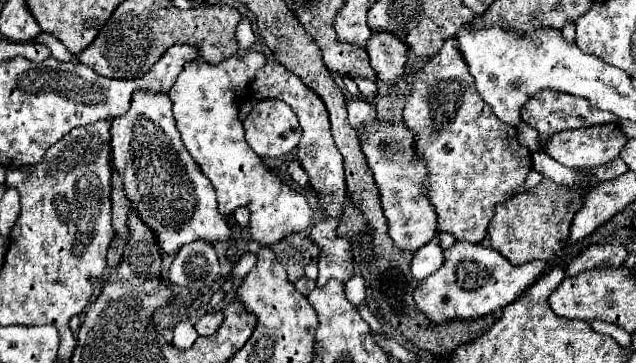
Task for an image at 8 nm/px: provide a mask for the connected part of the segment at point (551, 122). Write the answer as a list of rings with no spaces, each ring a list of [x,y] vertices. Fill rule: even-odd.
[[[539,90],[537,94],[533,94],[531,100],[527,100],[527,104],[521,108],[521,118],[523,122],[527,122],[531,128],[535,128],[539,132],[539,152],[545,152],[547,140],[563,130],[577,130],[577,128],[585,128],[585,126],[595,126],[595,124],[609,124],[609,122],[617,122],[619,118],[615,118],[615,114],[611,112],[603,112],[595,106],[591,106],[591,102],[587,102],[581,96],[573,96],[567,92],[557,92],[557,90]]]

